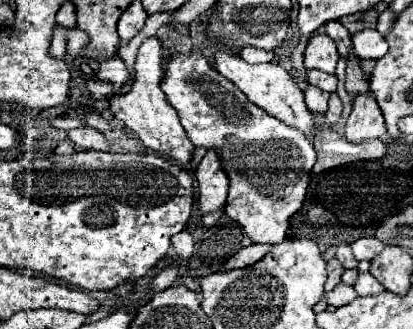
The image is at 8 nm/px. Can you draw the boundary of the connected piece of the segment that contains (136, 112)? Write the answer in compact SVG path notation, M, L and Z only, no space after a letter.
M157 36L147 38L139 50L135 60L135 82L131 90L123 96L112 96L108 99L109 108L115 118L119 118L129 130L135 132L135 136L153 152L159 156L177 160L181 166L191 164L193 144L187 140L187 134L179 122L177 112L169 102L165 100L165 94L161 92L161 78L163 78L163 46Z

